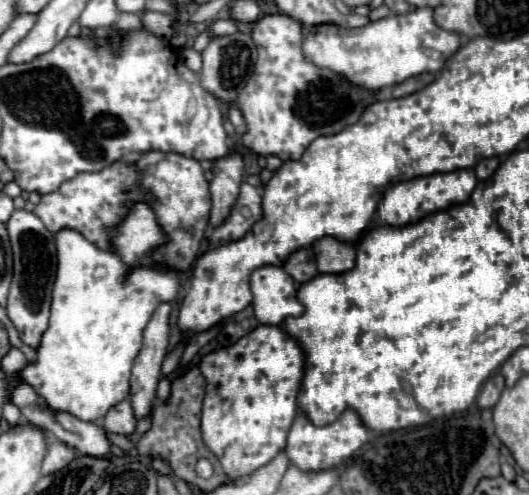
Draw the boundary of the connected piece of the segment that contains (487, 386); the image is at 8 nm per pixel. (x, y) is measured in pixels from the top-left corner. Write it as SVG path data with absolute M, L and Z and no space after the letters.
M498 372L498 374L492 374L492 376L484 382L484 386L482 386L482 392L480 392L480 396L478 396L478 406L480 406L480 408L492 408L492 406L498 402L504 386L506 386L506 384L504 384L504 376L502 376L500 372Z

